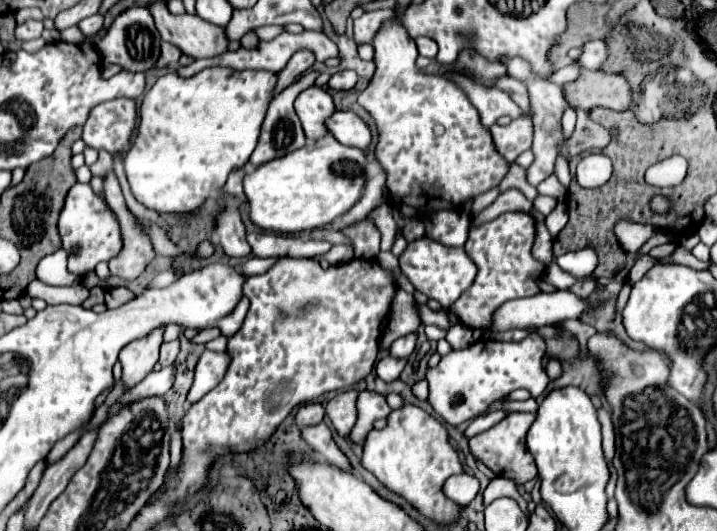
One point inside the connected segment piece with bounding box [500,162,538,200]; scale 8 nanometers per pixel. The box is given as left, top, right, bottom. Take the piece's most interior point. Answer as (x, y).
(516, 178)

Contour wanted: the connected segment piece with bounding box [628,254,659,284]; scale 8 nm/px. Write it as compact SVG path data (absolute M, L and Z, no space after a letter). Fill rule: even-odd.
M645 254L639 258L629 272L629 283L634 284L638 280L642 279L644 274L646 274L646 272L648 272L648 270L650 270L650 268L656 264L659 264L659 260L650 256L649 254Z

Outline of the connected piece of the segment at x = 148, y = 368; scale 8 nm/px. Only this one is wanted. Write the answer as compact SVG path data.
M162 328L154 330L146 338L134 340L120 352L120 364L122 364L122 386L132 388L134 384L142 382L146 374L152 372L154 364L158 362L158 352L162 344Z

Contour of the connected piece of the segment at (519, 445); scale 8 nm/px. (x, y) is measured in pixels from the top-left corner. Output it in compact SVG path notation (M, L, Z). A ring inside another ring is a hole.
M512 412L506 414L506 418L502 422L498 422L496 426L492 426L486 432L480 432L476 436L470 438L470 450L472 456L480 458L496 476L504 476L514 480L516 484L524 484L532 478L538 476L534 458L526 446L526 432L532 426L532 422L536 420L536 414L530 412Z

